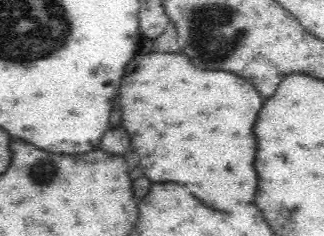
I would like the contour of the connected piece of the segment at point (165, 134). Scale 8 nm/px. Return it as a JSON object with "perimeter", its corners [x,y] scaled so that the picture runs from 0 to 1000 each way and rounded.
{"perimeter":[[[457,225],[420,242],[414,275],[389,284],[370,369],[377,530],[407,581],[407,623],[432,665],[438,733],[475,775],[537,767],[574,784],[586,818],[673,894],[716,894],[710,860],[784,860],[796,742],[784,725],[790,597],[778,547],[802,445],[809,411],[765,335],[691,301],[605,292],[574,233],[549,225]]]}

